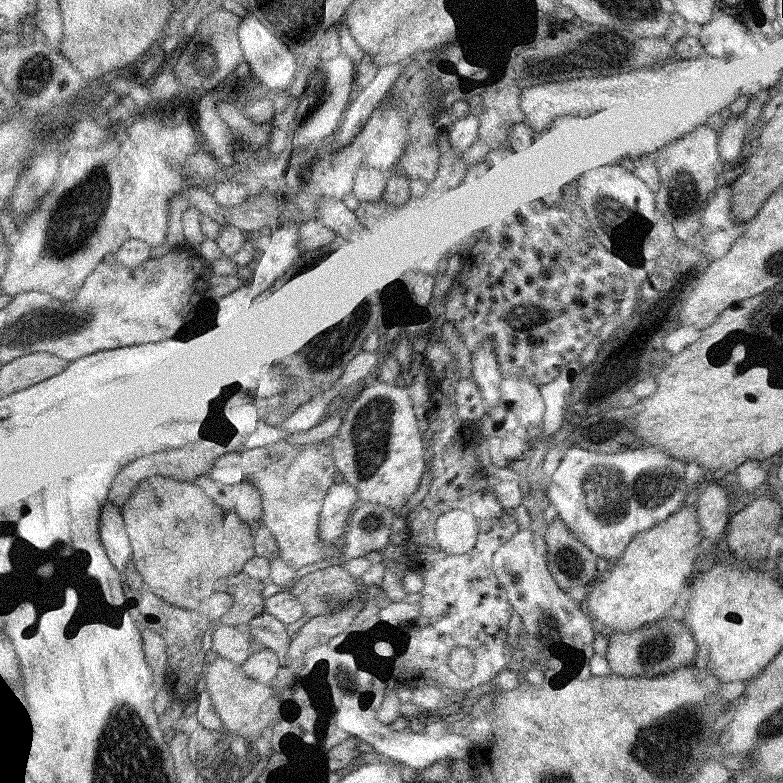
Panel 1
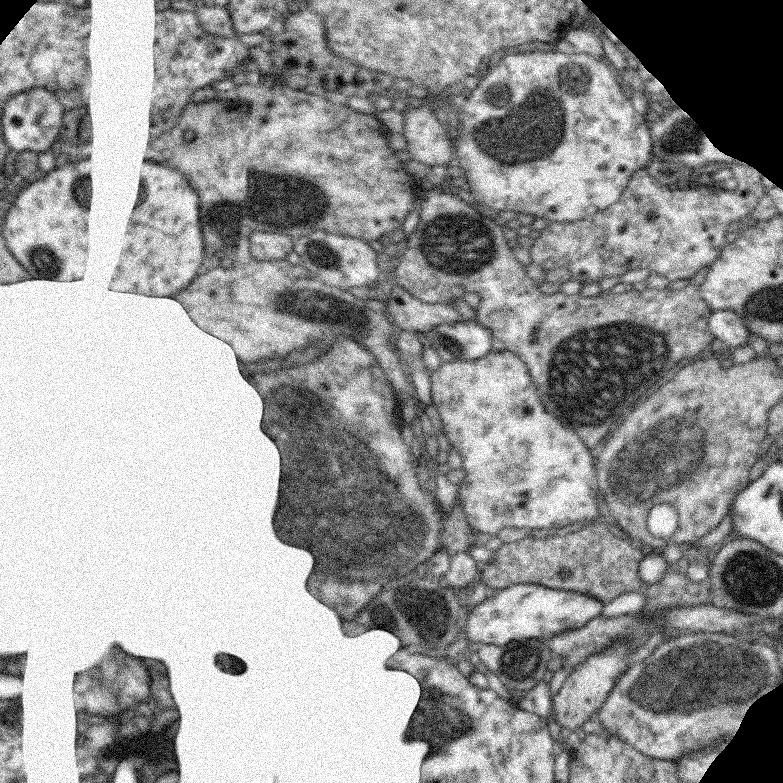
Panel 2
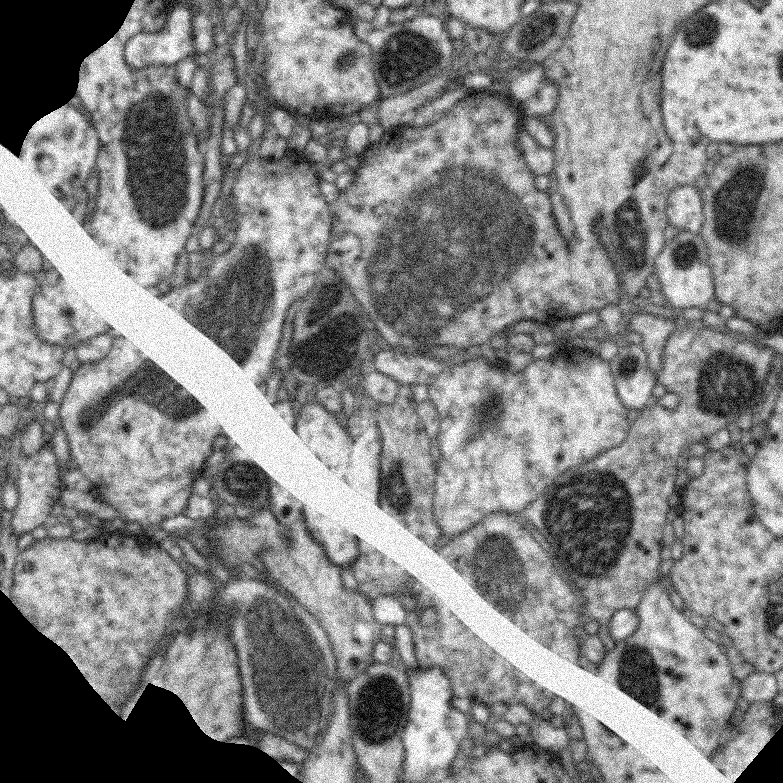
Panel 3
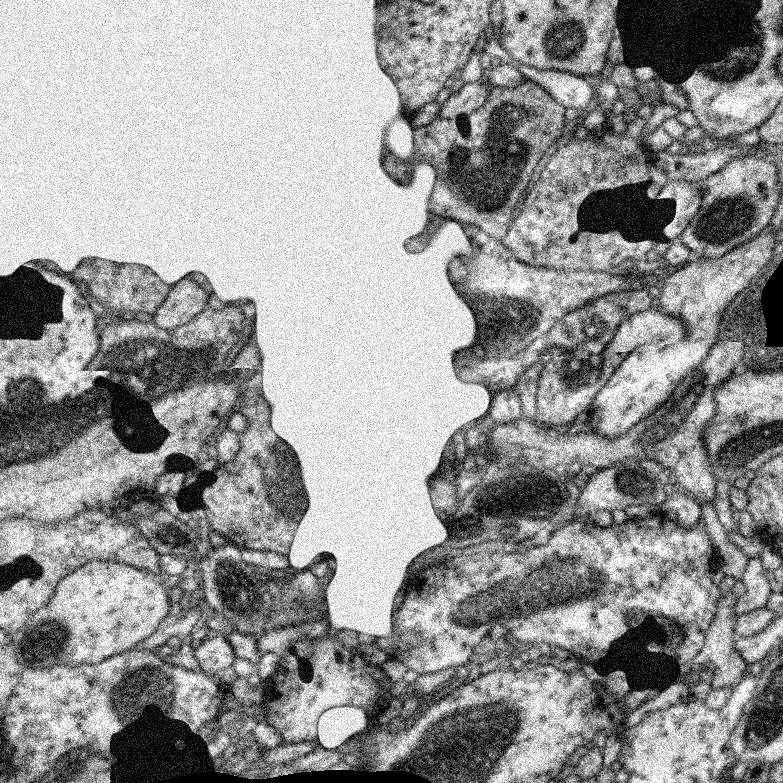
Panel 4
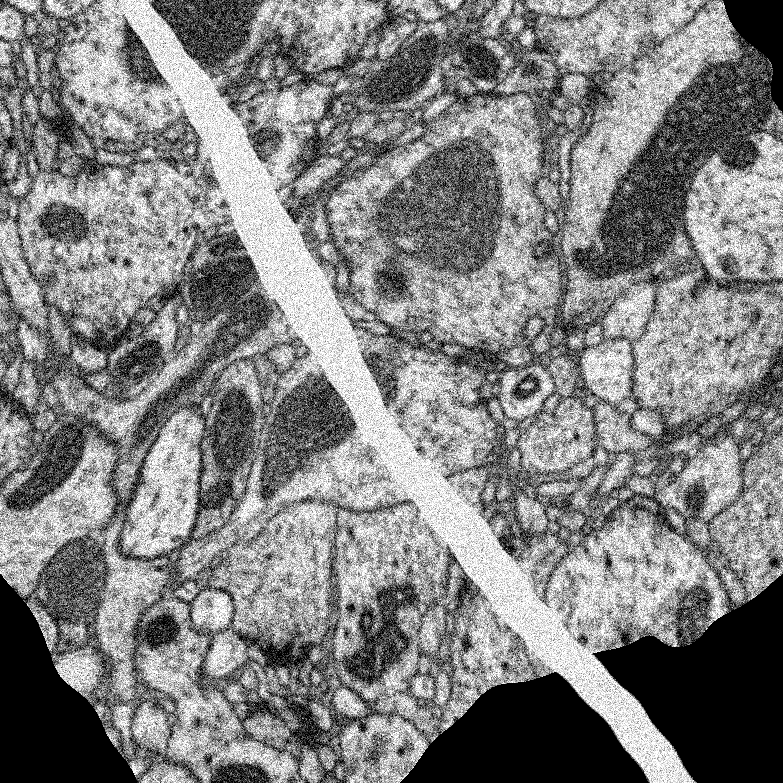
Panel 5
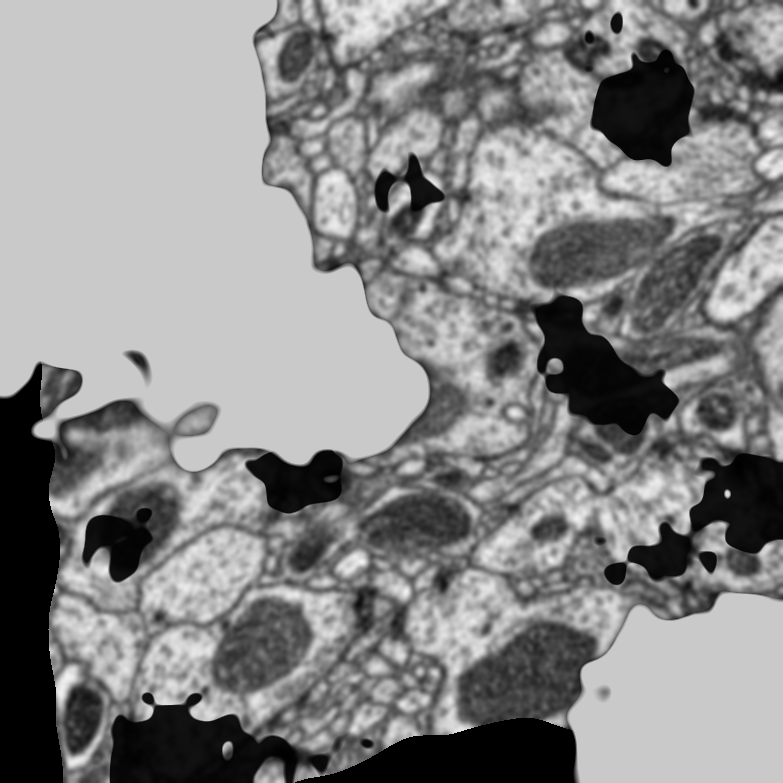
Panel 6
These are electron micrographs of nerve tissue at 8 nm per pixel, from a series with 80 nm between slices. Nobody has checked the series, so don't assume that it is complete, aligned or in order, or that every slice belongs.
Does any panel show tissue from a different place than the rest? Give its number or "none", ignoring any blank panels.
1

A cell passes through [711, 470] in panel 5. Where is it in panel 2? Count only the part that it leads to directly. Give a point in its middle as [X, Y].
[428, 144]

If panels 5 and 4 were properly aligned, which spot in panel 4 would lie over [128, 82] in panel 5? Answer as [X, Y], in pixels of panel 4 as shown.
[512, 719]

